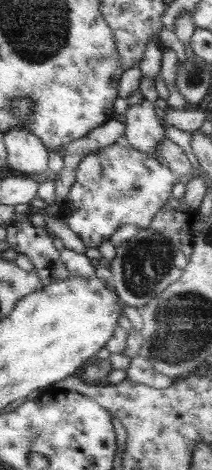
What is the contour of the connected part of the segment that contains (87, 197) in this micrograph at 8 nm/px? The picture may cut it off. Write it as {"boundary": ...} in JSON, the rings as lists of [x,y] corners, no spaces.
{"boundary":[[[114,143],[91,151],[82,159],[77,168],[76,182],[60,214],[85,247],[99,248],[126,224],[142,230],[150,228],[160,210],[172,199],[176,182],[177,176],[167,164],[134,147]]]}

